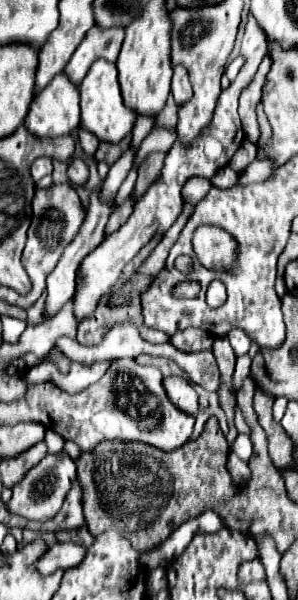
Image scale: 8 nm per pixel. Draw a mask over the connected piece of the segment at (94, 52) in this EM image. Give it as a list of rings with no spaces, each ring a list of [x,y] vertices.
[[[122,26],[90,28],[88,34],[84,36],[84,40],[80,42],[80,46],[76,48],[76,52],[72,54],[64,72],[68,74],[68,78],[74,84],[80,84],[84,80],[84,76],[88,74],[88,68],[92,66],[92,62],[96,62],[98,58],[116,62],[120,46],[122,46],[122,38],[124,38]]]

